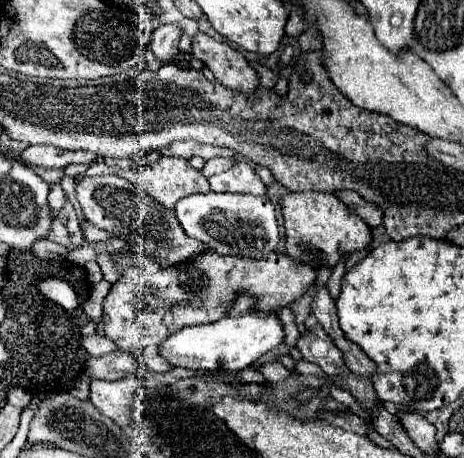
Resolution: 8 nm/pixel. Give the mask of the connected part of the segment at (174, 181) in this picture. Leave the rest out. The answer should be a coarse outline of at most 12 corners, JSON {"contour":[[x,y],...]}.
{"contour":[[162,157],[140,169],[120,167],[162,207],[194,193],[208,181],[186,159]]}

